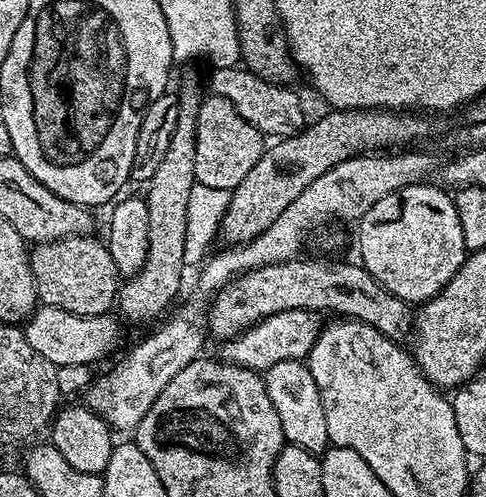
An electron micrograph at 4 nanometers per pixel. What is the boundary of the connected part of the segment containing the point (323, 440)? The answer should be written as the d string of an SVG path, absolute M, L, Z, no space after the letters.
M300 360L276 362L276 366L266 369L264 379L268 398L272 398L272 406L280 417L283 441L315 454L326 452L331 447L328 422L324 422L324 406L320 403L320 390L316 390L316 381L312 378L309 363Z

